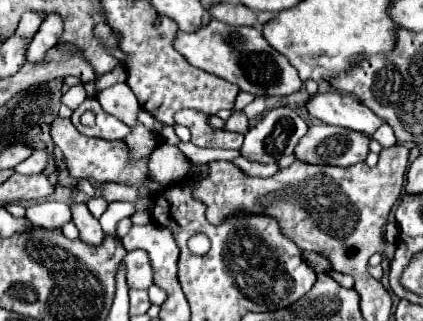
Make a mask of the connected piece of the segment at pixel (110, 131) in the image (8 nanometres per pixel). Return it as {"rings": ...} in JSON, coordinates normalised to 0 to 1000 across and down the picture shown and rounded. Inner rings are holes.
{"rings":[[[203,308],[170,358],[170,383],[180,389],[180,402],[208,427],[236,427],[236,433],[288,433],[307,414],[307,396],[293,389],[288,377],[279,377],[274,364],[255,358],[227,308]],[[199,346],[222,346],[227,364],[232,364],[232,383],[217,389],[217,396],[203,396],[189,383],[189,364]]]}

